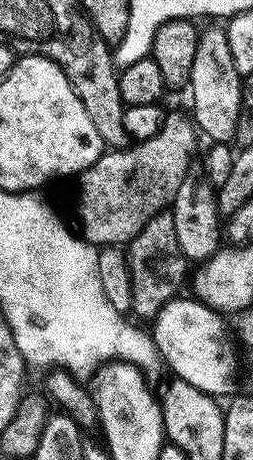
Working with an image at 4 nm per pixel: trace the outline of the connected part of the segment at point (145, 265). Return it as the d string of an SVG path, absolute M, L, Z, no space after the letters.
M162 212L154 215L145 227L128 243L132 309L141 314L152 315L158 307L178 293L177 285L185 274L187 259L179 248L179 236L175 236L175 220L172 213Z

